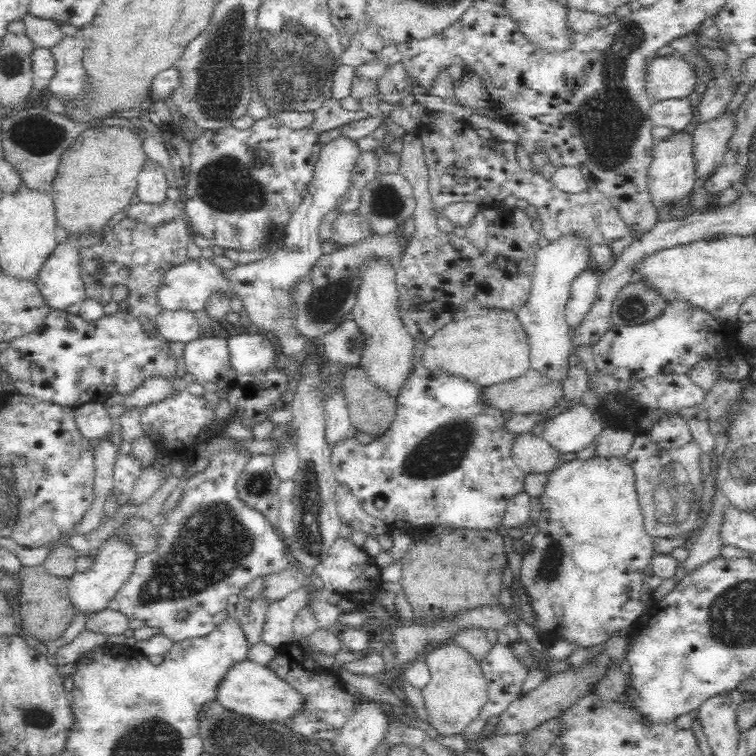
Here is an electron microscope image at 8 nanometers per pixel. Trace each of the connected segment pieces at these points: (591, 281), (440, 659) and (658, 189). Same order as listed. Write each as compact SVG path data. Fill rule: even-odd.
M595 267L582 271L573 280L564 316L570 327L577 326L588 314L592 303L596 300L598 282L599 273Z
M455 642L435 648L424 656L424 661L430 669L430 682L422 688L429 723L436 728L438 736L462 734L488 701L487 683L480 663Z
M678 131L672 138L655 144L653 159L648 172L648 195L653 208L659 212L662 208L674 207L680 200L690 195L694 181L694 157L692 157L693 137L691 131Z

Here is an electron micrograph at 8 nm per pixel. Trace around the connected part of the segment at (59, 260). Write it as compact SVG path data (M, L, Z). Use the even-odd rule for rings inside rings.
M70 240L57 243L33 281L50 310L75 309L86 296L80 279L80 255Z

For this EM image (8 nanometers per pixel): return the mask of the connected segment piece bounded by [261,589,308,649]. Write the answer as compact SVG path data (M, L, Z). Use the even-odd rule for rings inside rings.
M299 589L289 593L281 600L268 605L264 632L261 641L264 644L278 648L287 646L292 640L294 618L298 612L307 606L308 594L306 590Z

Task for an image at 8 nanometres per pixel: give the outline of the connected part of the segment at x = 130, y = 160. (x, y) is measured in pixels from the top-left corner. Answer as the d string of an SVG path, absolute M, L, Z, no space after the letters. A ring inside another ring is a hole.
M100 126L84 130L70 144L61 156L58 163L56 176L52 180L53 206L55 207L56 228L66 230L72 236L76 232L85 236L96 238L96 232L100 231L118 212L124 211L136 194L138 172L142 168L142 162L146 160L143 151L142 136L122 126Z

